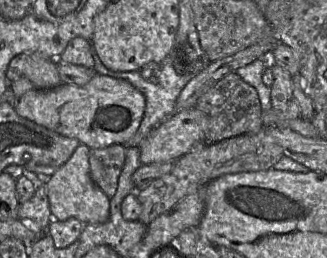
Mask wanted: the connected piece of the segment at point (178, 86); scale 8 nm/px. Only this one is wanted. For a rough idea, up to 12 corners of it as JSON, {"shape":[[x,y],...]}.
{"shape":[[169,55],[155,83],[138,71],[113,73],[145,97],[134,136],[138,146],[155,126],[177,112],[177,98],[194,77],[178,74]]}

